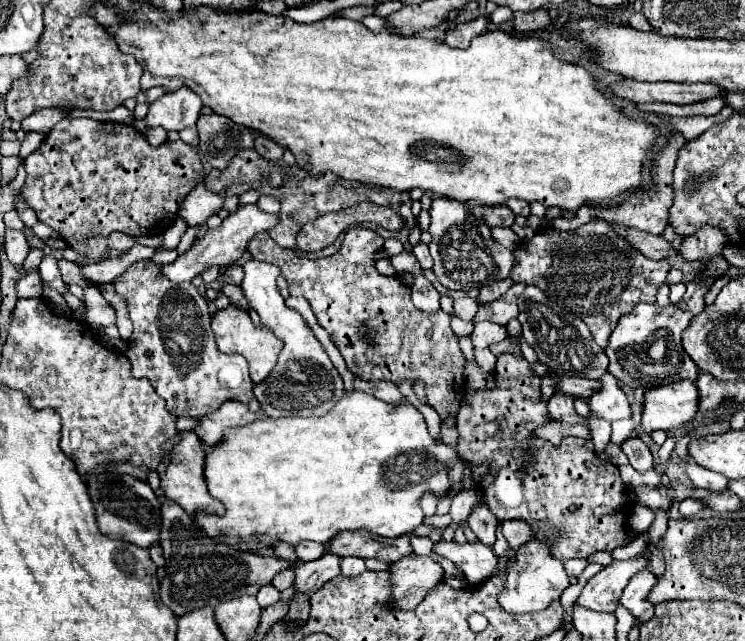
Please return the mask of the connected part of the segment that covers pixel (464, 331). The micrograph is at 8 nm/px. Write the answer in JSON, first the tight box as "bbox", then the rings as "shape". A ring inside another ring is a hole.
{"bbox":[452,316,474,336],"shape":[[[452,316],[452,330],[456,336],[468,336],[474,330],[472,322],[464,322],[458,316]]]}

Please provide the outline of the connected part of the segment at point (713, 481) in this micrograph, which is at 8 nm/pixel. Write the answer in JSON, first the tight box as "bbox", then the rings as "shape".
{"bbox":[686,462,728,490],"shape":[[[696,462],[686,464],[686,476],[694,482],[696,488],[704,488],[704,490],[726,490],[728,478],[724,478],[722,474],[716,474],[712,470],[704,470],[702,466],[696,466]]]}

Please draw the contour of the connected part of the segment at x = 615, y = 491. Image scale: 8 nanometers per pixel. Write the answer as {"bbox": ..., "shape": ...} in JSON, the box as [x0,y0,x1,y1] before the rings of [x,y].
{"bbox":[458,353,628,558],"shape":[[[508,353],[506,357],[498,357],[496,370],[496,388],[492,390],[478,390],[476,396],[464,398],[458,410],[458,452],[462,460],[470,464],[490,464],[484,480],[484,504],[496,514],[496,518],[502,520],[526,520],[532,524],[534,536],[542,536],[550,528],[560,528],[566,538],[560,538],[552,552],[562,558],[586,558],[592,556],[598,550],[612,552],[616,546],[624,546],[628,540],[628,496],[626,486],[622,484],[622,478],[618,474],[616,466],[604,466],[600,464],[592,438],[576,438],[568,436],[558,446],[550,442],[536,442],[530,438],[532,428],[548,420],[546,402],[540,398],[540,376],[536,376],[530,370],[530,364],[516,354]]]}

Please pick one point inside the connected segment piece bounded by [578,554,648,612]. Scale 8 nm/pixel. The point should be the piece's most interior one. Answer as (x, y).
(602, 591)

